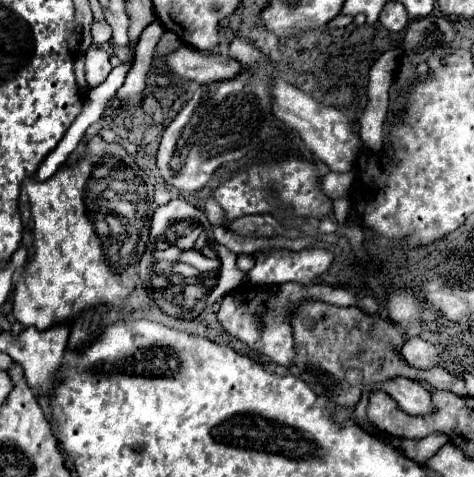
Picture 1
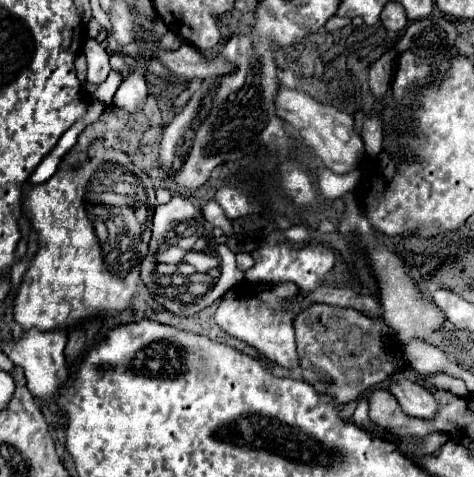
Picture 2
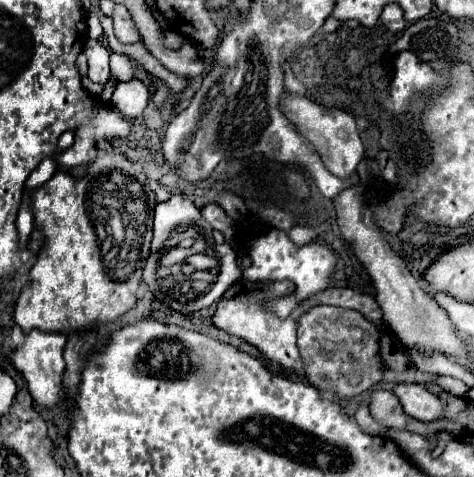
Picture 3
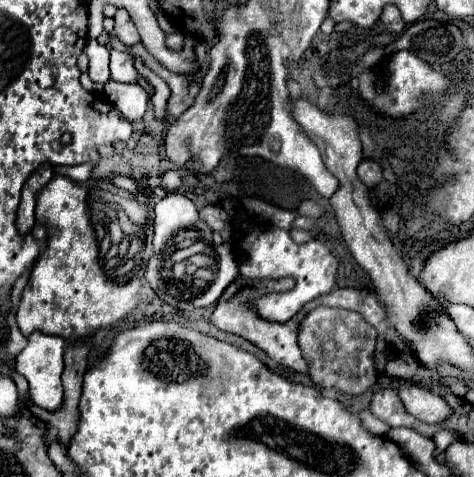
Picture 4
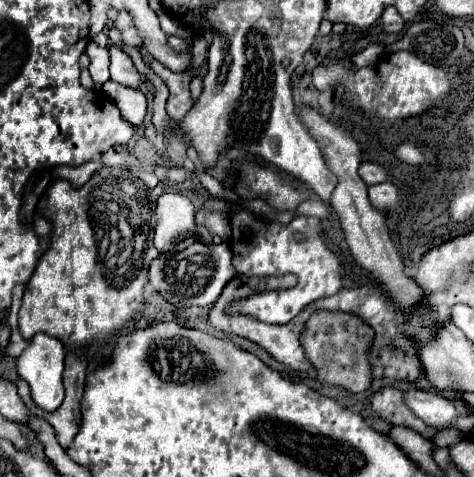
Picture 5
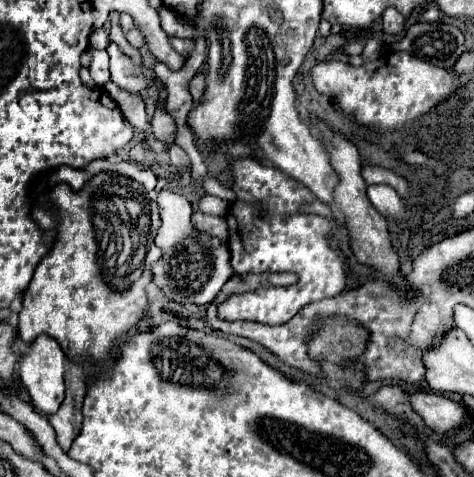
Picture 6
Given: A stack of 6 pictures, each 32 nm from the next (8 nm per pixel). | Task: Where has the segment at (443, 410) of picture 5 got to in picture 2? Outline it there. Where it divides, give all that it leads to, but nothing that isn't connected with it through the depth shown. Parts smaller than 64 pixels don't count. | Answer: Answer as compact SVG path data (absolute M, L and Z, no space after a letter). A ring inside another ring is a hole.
M396 380L388 386L388 392L394 394L398 404L408 416L432 418L438 412L438 404L430 390L412 380Z

